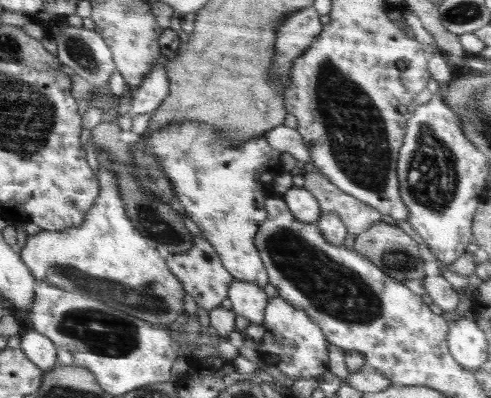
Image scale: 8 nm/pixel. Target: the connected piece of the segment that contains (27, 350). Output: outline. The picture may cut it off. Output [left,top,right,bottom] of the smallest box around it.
[20,331,58,372]

